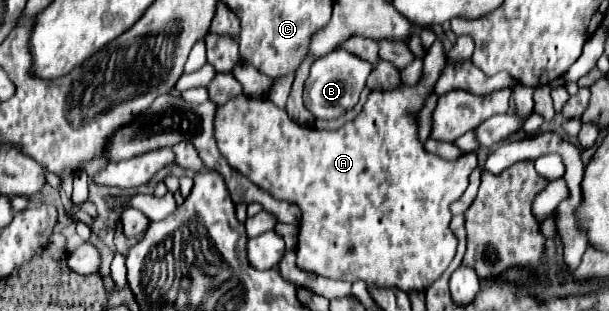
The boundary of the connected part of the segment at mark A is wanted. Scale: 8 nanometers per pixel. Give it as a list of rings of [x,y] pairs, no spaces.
[[[435,41],[431,45],[431,49],[427,51],[425,59],[423,59],[421,83],[417,83],[413,87],[401,85],[401,91],[371,91],[371,95],[367,97],[367,103],[363,105],[361,113],[351,123],[345,123],[343,127],[339,127],[335,131],[319,131],[315,127],[297,125],[295,121],[291,121],[287,117],[287,113],[283,109],[275,107],[269,99],[255,99],[255,97],[239,95],[239,97],[227,101],[225,105],[217,107],[213,133],[215,133],[217,149],[221,151],[221,155],[225,155],[227,163],[235,171],[241,171],[241,175],[245,175],[249,181],[257,183],[257,187],[261,187],[263,191],[269,191],[275,199],[283,199],[283,201],[293,203],[293,205],[297,205],[301,209],[299,241],[297,241],[297,249],[295,249],[295,253],[297,253],[297,267],[301,267],[303,271],[327,277],[327,279],[345,279],[349,283],[355,283],[357,279],[361,279],[361,281],[365,281],[367,287],[369,285],[385,287],[385,289],[397,287],[397,289],[401,289],[405,293],[409,293],[409,291],[425,291],[449,267],[449,263],[455,257],[455,249],[457,249],[457,237],[449,229],[449,223],[451,223],[451,217],[453,217],[451,211],[449,211],[449,205],[453,201],[457,201],[463,195],[463,191],[467,189],[467,179],[469,179],[469,173],[477,167],[477,157],[475,157],[475,153],[465,153],[463,157],[459,157],[455,161],[445,161],[445,159],[425,151],[423,143],[417,139],[417,123],[413,123],[413,111],[417,111],[417,107],[421,107],[421,103],[425,103],[425,95],[433,93],[433,87],[435,87],[437,79],[441,77],[443,67],[445,67],[443,45],[441,45],[441,41]]]

